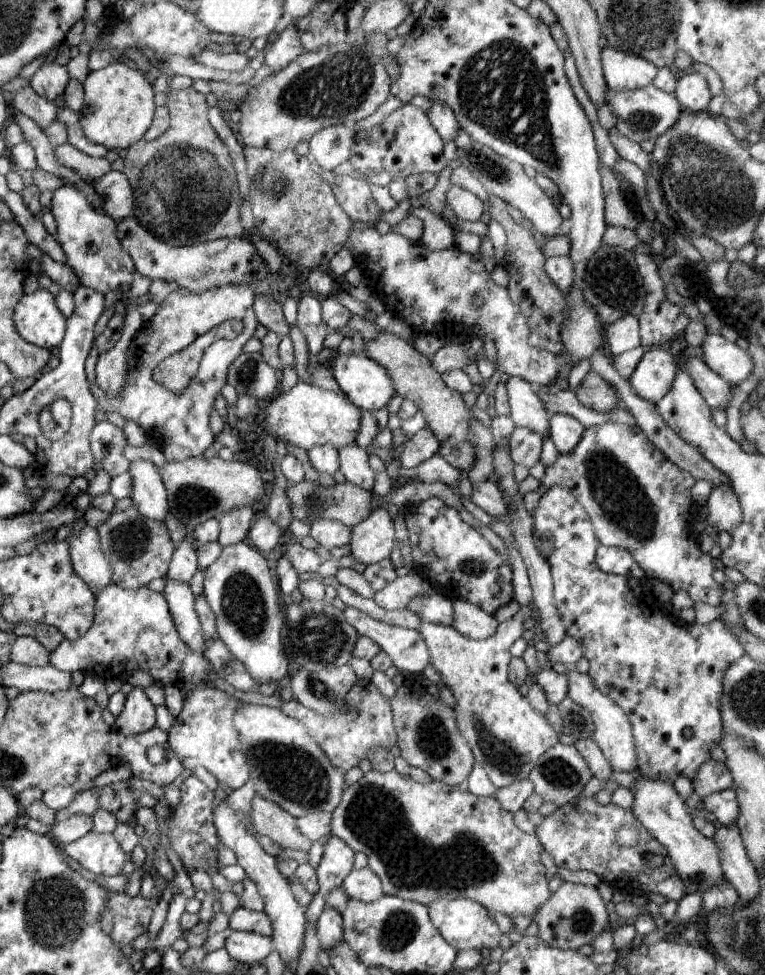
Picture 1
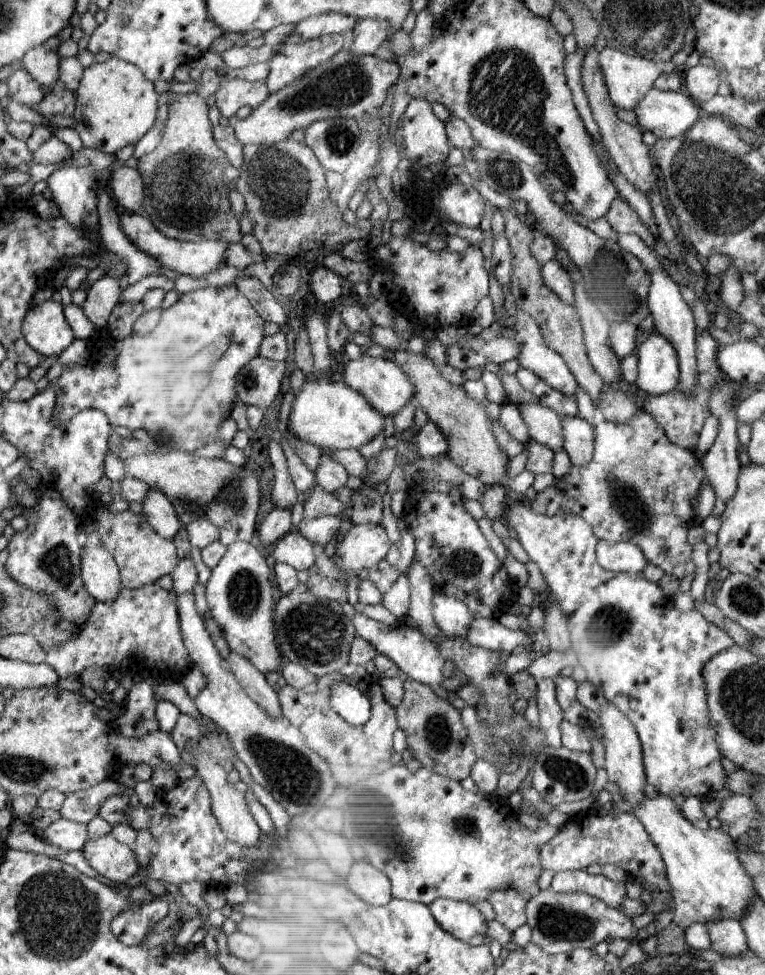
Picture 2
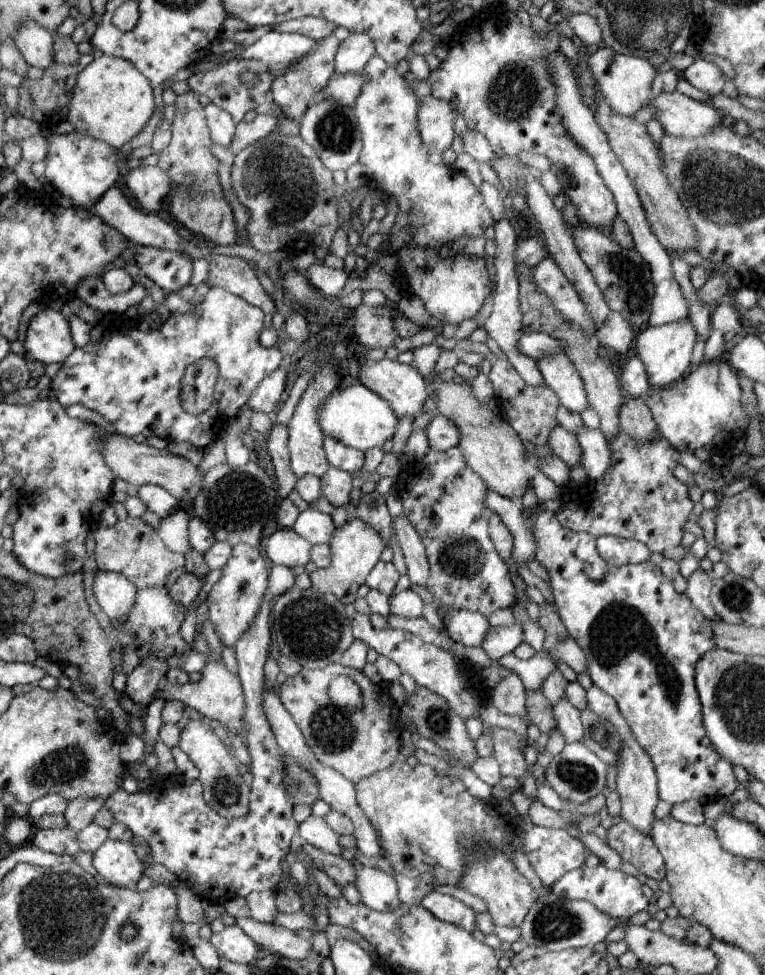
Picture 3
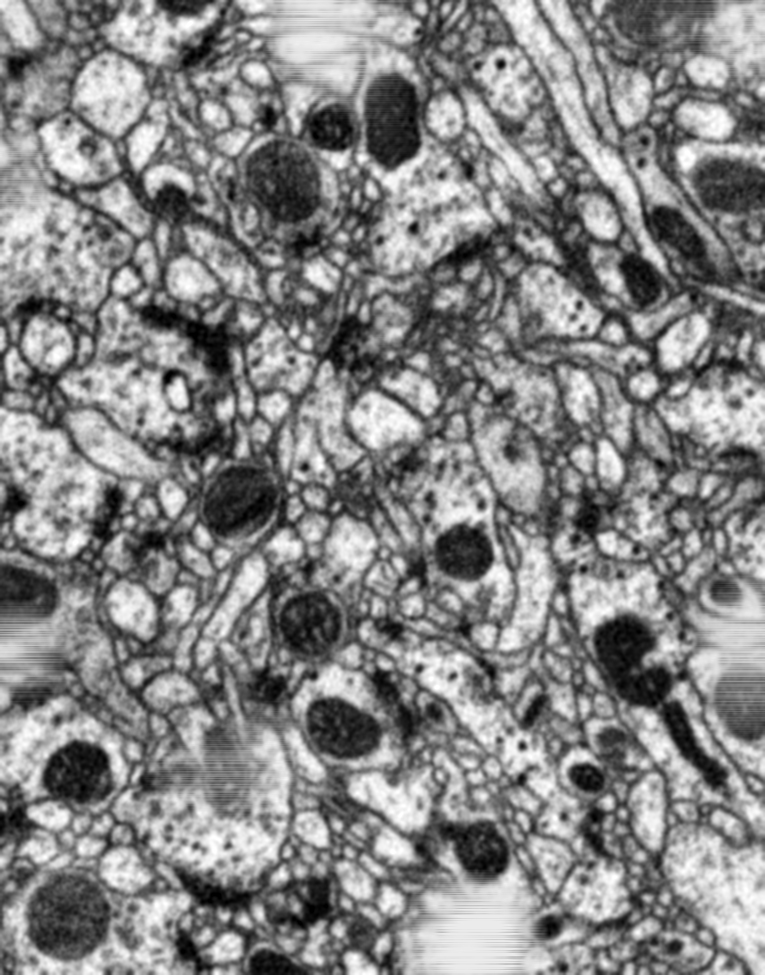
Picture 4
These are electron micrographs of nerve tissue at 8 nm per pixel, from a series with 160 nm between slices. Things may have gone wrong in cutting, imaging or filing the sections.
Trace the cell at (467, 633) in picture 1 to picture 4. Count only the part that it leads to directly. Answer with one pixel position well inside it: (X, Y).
(538, 576)

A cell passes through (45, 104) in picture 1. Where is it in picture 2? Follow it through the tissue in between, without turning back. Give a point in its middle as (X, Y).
(22, 88)

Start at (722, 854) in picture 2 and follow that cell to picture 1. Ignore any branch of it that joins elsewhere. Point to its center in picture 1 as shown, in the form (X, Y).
(665, 814)

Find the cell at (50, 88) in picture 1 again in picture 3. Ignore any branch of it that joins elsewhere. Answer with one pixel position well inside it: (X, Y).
(37, 43)

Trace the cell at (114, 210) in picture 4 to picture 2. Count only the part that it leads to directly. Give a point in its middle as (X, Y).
(189, 259)

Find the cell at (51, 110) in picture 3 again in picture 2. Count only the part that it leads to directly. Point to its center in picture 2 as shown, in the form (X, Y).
(59, 108)

